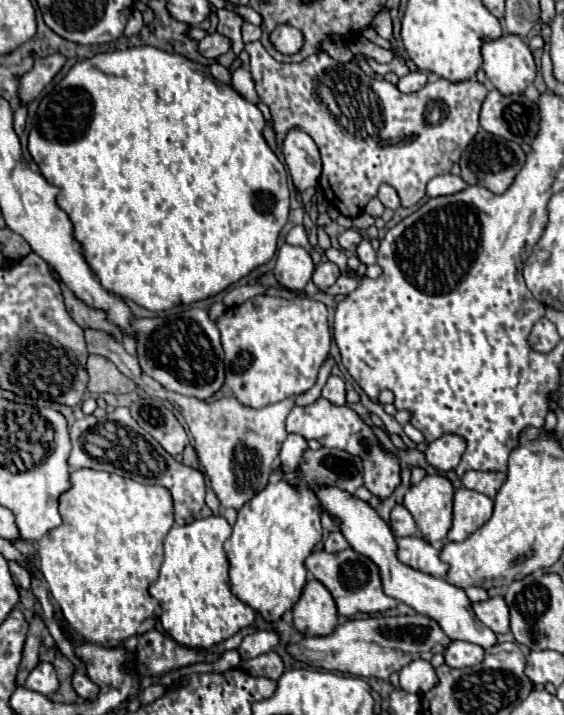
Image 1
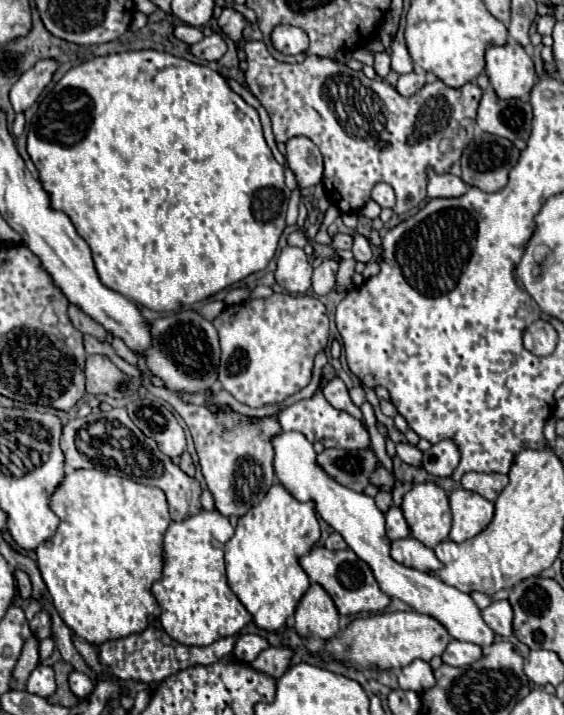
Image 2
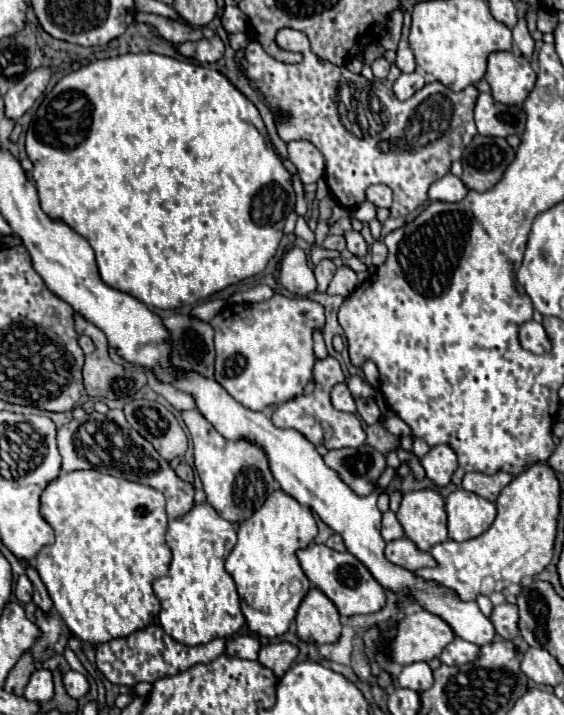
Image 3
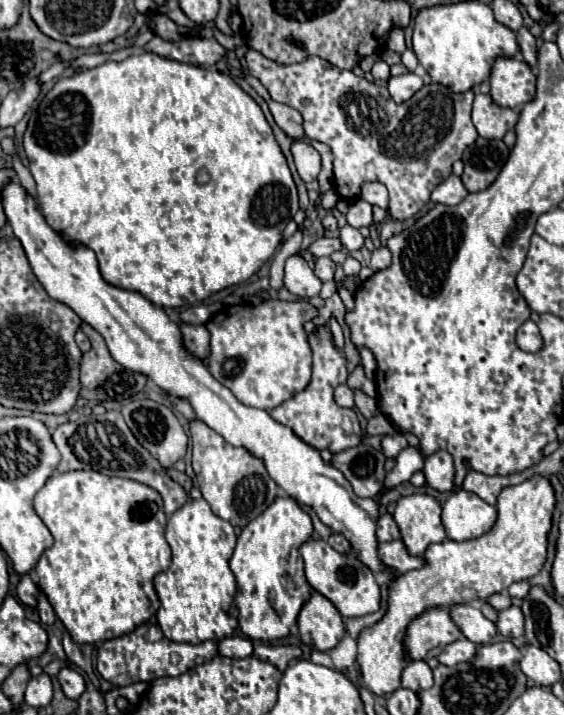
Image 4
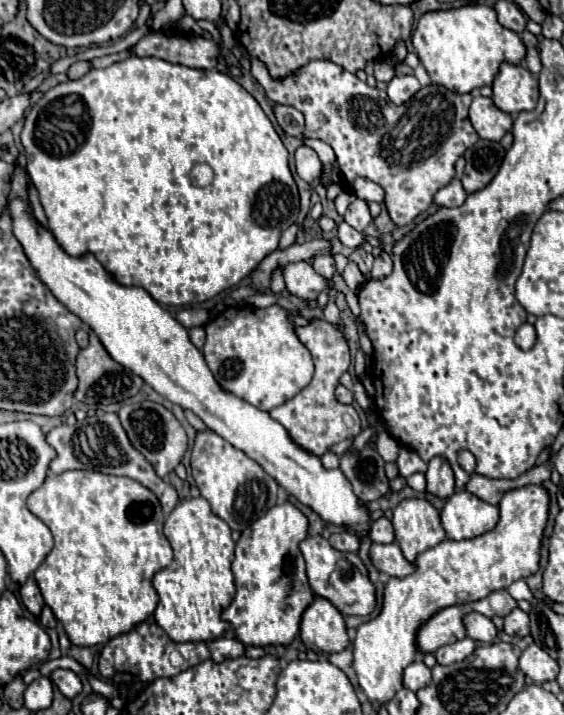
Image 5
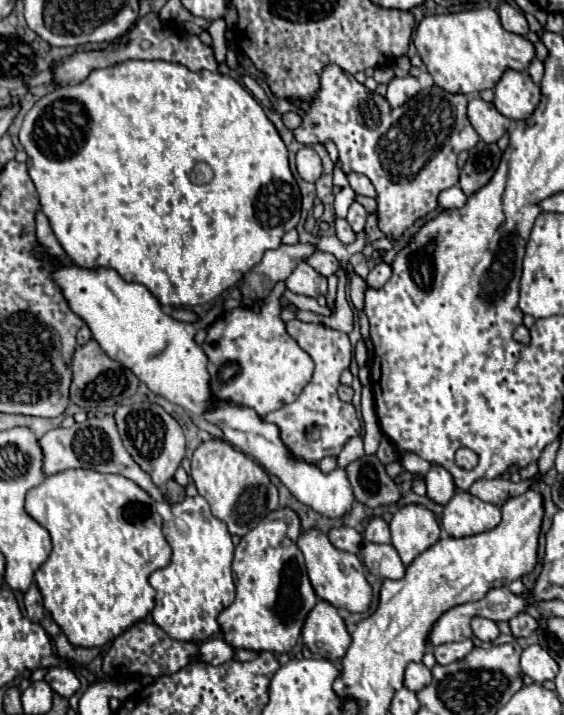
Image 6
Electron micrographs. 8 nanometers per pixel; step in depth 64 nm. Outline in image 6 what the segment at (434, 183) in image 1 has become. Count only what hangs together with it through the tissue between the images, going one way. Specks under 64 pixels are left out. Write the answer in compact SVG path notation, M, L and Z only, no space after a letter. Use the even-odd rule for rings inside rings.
M458 184L442 190L440 196L438 196L438 206L440 208L462 208L464 204L466 204L466 194L462 192L462 188Z

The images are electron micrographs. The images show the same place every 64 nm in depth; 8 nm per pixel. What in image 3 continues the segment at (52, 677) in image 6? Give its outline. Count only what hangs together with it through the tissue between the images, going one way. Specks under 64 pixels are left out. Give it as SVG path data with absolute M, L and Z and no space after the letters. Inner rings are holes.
M68 670L64 674L64 686L66 686L66 690L72 698L82 698L90 690L90 684L88 684L86 676L80 674L80 672L74 672L74 670Z

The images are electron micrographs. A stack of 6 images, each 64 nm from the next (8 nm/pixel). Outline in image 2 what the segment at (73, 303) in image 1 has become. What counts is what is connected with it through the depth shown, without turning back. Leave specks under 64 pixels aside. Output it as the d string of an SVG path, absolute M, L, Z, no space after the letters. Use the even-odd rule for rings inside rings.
M76 304L68 306L68 316L72 320L72 324L82 332L82 334L92 334L100 340L106 338L106 330L102 324L98 324L96 320L92 320L88 314L84 314L80 308L76 308Z

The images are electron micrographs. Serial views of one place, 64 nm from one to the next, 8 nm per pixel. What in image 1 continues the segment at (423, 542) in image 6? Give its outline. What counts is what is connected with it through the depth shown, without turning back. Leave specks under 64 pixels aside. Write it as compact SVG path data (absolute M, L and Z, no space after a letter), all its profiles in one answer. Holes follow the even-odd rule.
M442 474L424 476L404 496L404 506L414 516L422 536L428 542L444 540L452 526L454 486Z

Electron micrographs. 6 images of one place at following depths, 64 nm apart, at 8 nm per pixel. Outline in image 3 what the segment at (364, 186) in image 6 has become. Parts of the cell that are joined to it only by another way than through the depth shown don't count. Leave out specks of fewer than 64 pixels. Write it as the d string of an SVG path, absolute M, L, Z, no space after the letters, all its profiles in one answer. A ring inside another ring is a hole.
M374 184L374 186L370 186L366 196L378 208L390 208L390 204L392 204L392 190L386 184Z

